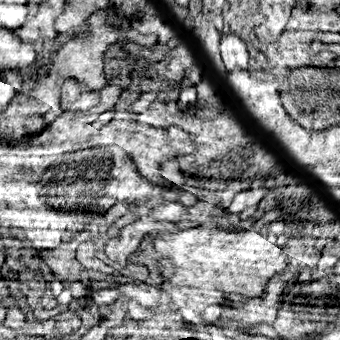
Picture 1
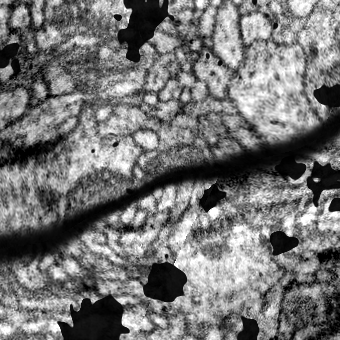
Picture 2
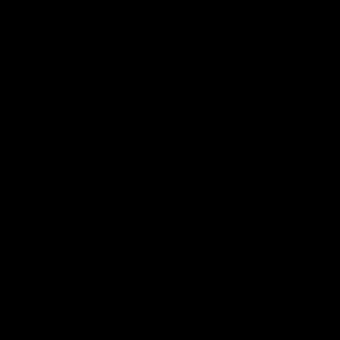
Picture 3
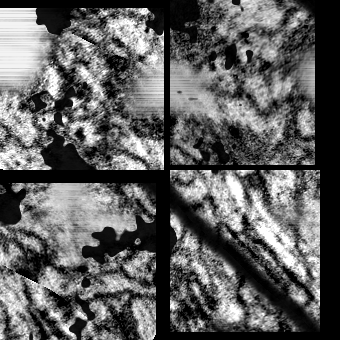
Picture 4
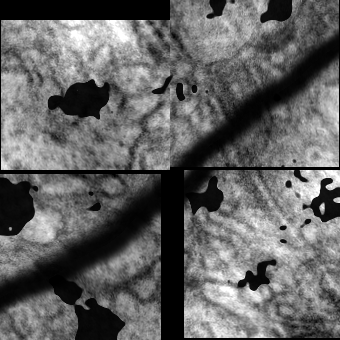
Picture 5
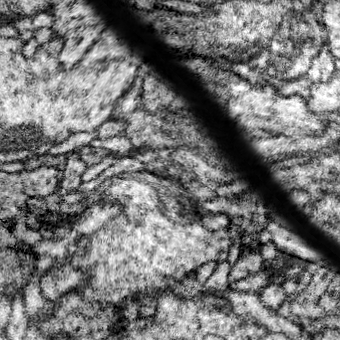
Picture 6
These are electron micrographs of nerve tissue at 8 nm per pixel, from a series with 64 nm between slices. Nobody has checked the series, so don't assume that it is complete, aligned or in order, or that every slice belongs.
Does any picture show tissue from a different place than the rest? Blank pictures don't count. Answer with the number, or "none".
4

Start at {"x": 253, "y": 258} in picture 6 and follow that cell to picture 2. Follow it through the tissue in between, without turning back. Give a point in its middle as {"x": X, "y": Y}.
{"x": 135, "y": 242}

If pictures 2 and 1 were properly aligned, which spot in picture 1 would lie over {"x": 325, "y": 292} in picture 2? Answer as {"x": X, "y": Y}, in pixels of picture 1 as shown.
{"x": 326, "y": 289}

